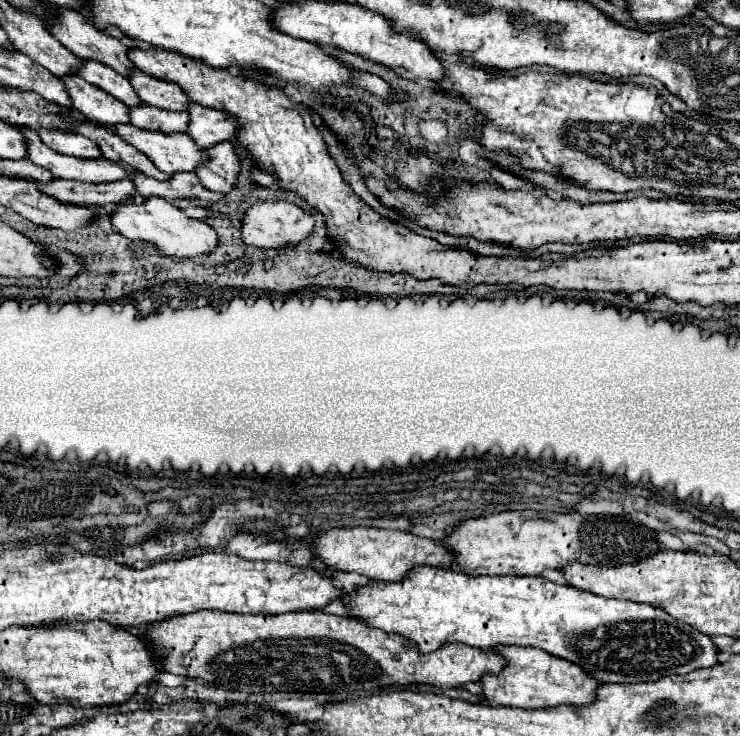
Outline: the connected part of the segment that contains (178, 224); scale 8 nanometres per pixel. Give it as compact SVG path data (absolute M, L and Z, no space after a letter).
M131 197L127 199L127 203L119 203L119 207L115 205L115 209L111 211L111 223L113 229L123 237L149 241L161 251L161 255L171 255L177 259L209 253L217 247L217 235L207 223L187 217L171 201L159 197L147 197L143 199L143 203L137 203L135 197Z

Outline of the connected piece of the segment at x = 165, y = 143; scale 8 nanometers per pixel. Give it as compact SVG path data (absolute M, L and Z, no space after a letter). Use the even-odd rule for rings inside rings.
M117 123L115 131L123 141L145 153L159 171L169 175L175 171L193 171L205 161L205 151L191 143L187 133L149 131L131 123Z

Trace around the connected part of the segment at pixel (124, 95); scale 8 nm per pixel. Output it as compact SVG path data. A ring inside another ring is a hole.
M81 59L81 67L75 69L75 75L83 77L87 83L97 85L99 89L111 93L113 97L117 97L119 101L123 101L129 107L139 105L139 97L135 95L135 91L131 91L131 83L127 83L127 77L119 75L117 71L113 71L111 67L105 67L103 63L99 63L95 59Z

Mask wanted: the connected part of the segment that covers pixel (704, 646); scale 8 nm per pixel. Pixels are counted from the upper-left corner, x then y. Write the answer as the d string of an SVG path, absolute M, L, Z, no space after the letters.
M417 567L409 573L407 579L403 581L397 581L397 583L385 583L385 581L373 581L371 585L367 587L357 587L357 597L353 599L347 599L347 605L351 609L351 617L361 617L367 625L371 627L377 627L377 629L383 629L387 633L399 633L399 635L405 635L407 639L411 639L413 643L417 643L417 649L421 653L429 653L433 649L439 649L441 645L447 645L447 643L463 643L463 645L469 645L469 647L477 647L477 649L495 649L497 645L521 645L521 647L537 647L537 649L543 649L551 655L557 655L557 657L563 657L563 659L569 659L577 665L581 665L583 671L587 671L589 675L593 675L595 679L599 679L599 683L641 683L641 681L655 681L659 677L665 677L665 675L685 675L685 673L691 673L695 669L701 669L701 667L713 667L717 665L717 655L719 655L719 649L717 645L713 643L711 637L703 635L701 631L693 629L691 625L687 623L681 623L681 621L675 621L665 609L659 609L659 607L653 607L653 605L647 605L647 603L633 603L633 601L621 601L621 599L607 599L607 597L601 597L601 595L595 595L595 593L587 593L587 591L579 591L575 587L565 587L565 585L555 585L543 577L515 577L515 575L467 575L467 573L461 573L461 571L453 571L453 569L435 569L435 567Z

